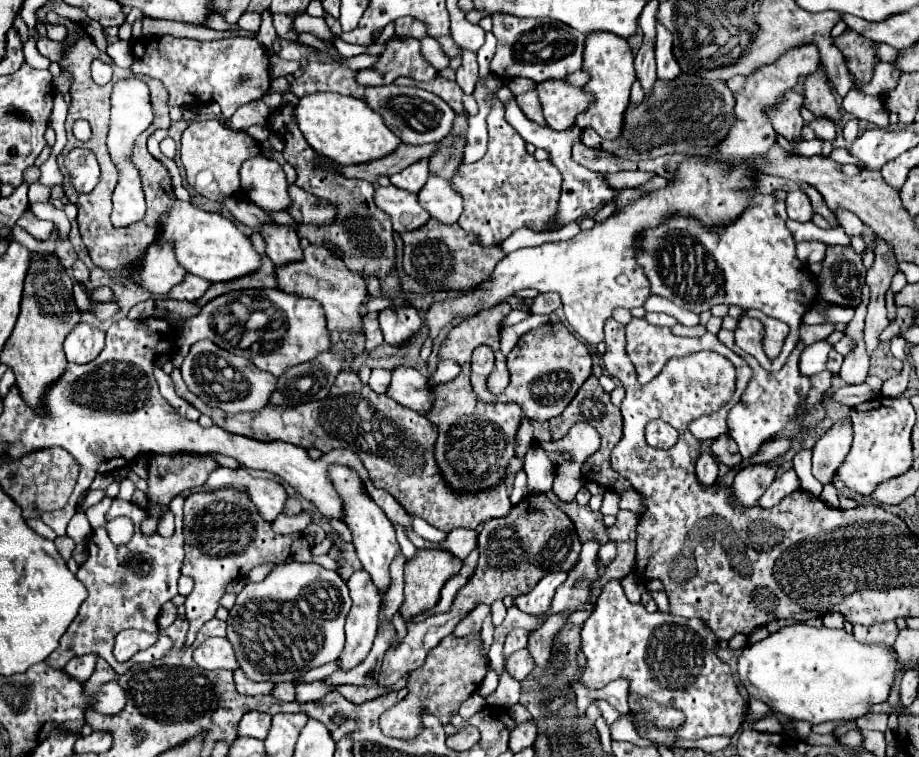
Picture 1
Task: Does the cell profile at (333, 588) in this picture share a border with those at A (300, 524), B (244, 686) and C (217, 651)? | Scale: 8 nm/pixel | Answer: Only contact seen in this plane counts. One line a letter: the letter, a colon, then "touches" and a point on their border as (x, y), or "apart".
A: apart
B: touches (251, 679)
C: touches (233, 650)

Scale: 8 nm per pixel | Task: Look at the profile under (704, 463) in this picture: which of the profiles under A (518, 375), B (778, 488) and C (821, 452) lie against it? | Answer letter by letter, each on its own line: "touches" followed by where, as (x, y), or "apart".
A: apart
B: apart
C: apart

